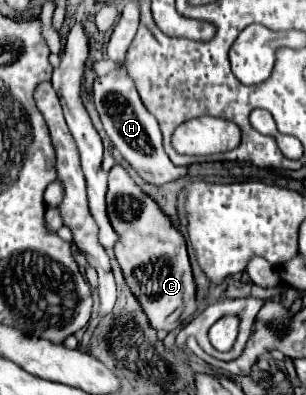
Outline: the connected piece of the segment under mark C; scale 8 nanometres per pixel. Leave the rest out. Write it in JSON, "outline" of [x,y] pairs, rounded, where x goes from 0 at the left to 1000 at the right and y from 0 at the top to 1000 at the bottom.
{"outline":[[[373,418],[353,438],[353,549],[379,590],[399,600],[379,620],[379,651],[405,686],[412,716],[451,752],[464,782],[510,833],[562,838],[621,808],[614,777],[641,777],[641,722],[601,595],[562,570],[562,554],[516,514],[464,489],[405,423]]]}

